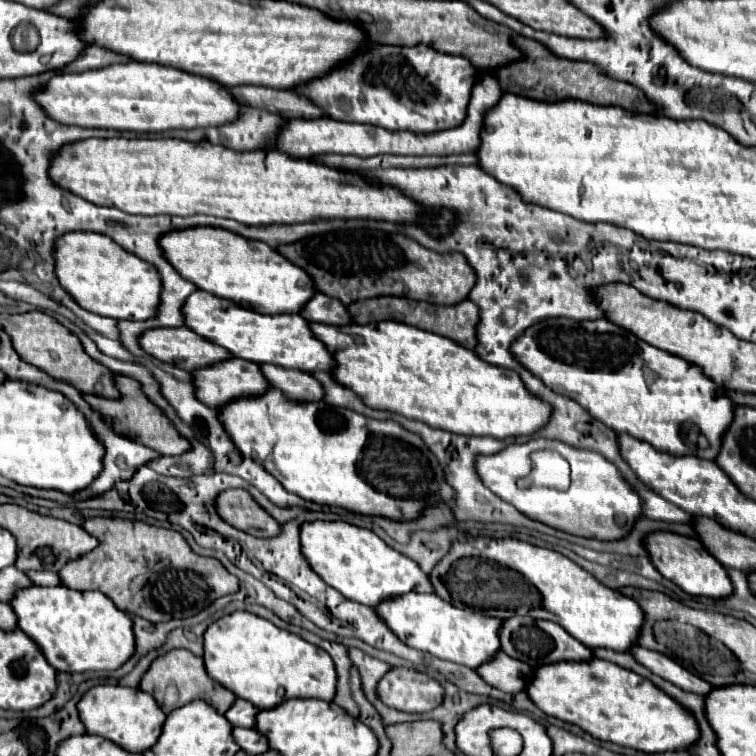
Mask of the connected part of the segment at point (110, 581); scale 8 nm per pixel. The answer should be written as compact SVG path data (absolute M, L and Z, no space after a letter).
M119 517L87 519L83 529L99 539L99 547L77 561L69 561L59 571L61 583L79 591L103 591L119 609L151 623L197 615L215 599L239 591L239 579L235 575L217 559L193 553L185 537L177 531Z

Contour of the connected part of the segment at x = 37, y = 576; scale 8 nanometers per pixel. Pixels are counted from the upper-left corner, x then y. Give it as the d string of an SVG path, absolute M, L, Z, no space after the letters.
M29 573L35 585L59 585L59 577L55 573Z

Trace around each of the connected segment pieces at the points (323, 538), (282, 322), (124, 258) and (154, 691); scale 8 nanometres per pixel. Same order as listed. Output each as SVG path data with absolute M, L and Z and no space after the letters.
M313 521L301 525L303 555L313 571L341 595L363 605L379 605L409 591L431 593L431 581L421 567L403 553L389 547L373 531L355 527L347 521Z
M195 291L185 301L183 315L185 315L185 325L191 331L229 349L235 357L255 361L261 365L271 363L277 367L299 369L307 373L315 373L315 371L329 373L333 371L333 367L337 367L333 355L313 335L311 323L301 315L261 315L207 291Z
M91 231L67 233L57 239L55 261L59 283L73 295L73 299L83 309L119 321L121 319L147 321L157 315L163 289L159 271L151 263L125 251L111 237Z
M173 649L167 655L157 657L151 663L149 671L141 679L141 691L149 693L149 695L155 695L155 699L157 699L159 705L165 705L165 693L167 693L169 685L177 689L177 703L171 705L171 707L169 707L169 703L167 703L167 707L161 707L165 713L169 713L175 707L183 707L183 705L187 705L187 703L191 703L195 699L203 699L203 701L211 703L211 695L215 693L215 681L207 675L203 659L197 657L197 655L193 655L187 649Z

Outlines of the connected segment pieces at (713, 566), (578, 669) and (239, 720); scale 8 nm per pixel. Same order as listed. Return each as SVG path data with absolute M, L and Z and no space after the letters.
M657 531L647 535L645 549L649 551L649 557L653 565L659 569L659 573L669 581L673 581L675 585L679 585L689 595L723 599L733 593L733 583L727 575L727 569L695 537L677 535L671 531Z
M603 659L543 665L535 669L527 693L543 713L579 725L595 739L637 751L683 751L683 747L691 747L691 743L699 739L699 725L691 711L681 703L675 703L675 699L655 687L649 679Z
M237 699L235 705L225 713L225 717L233 723L233 727L255 727L255 715L261 709L255 707L253 703L247 703L245 699Z

